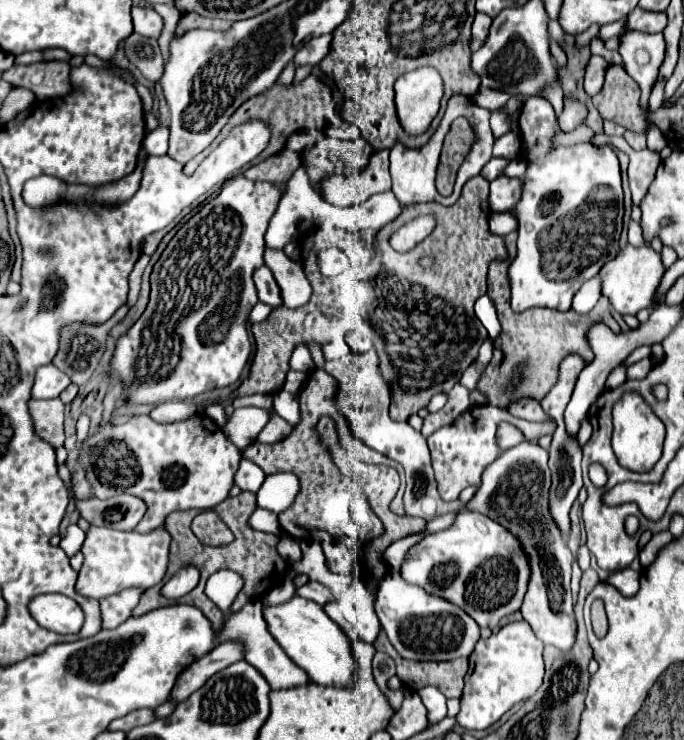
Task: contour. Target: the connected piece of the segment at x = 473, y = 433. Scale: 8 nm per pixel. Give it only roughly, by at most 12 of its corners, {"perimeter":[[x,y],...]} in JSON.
{"perimeter":[[492,405],[428,437],[438,493],[458,499],[500,455],[496,429],[530,441],[556,423],[532,423]]}

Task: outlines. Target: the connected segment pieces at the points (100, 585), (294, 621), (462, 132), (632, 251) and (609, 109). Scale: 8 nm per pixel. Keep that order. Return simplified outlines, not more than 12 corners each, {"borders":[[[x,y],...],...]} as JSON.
{"borders":[[[90,525],[76,591],[102,599],[164,579],[170,535]],[[294,595],[262,613],[314,683],[348,687],[350,641],[318,603]],[[456,119],[444,139],[436,187],[452,193],[456,173],[466,159],[474,133]],[[620,247],[598,277],[618,313],[654,309],[652,247]],[[610,65],[592,103],[602,119],[646,131],[638,83]]]}

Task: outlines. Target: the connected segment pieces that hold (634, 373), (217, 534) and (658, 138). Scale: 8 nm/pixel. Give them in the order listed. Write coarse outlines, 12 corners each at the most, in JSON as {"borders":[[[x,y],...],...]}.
{"borders":[[[650,359],[628,365],[628,379],[642,379],[652,367]],[[196,517],[192,531],[206,545],[234,540],[218,517]],[[648,127],[648,147],[662,151],[666,137],[660,135],[658,127]]]}

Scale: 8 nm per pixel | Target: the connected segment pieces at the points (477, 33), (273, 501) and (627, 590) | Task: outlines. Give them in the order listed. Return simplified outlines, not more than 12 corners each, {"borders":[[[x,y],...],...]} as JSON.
{"borders":[[[476,13],[472,23],[470,49],[480,49],[486,41],[490,23],[488,15]],[[292,473],[266,477],[258,505],[280,513],[298,495]],[[634,569],[610,573],[604,583],[624,597],[638,591],[640,573]]]}

